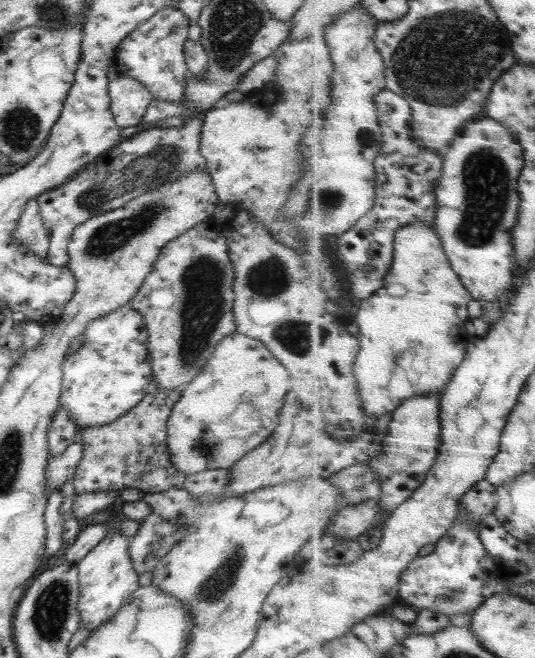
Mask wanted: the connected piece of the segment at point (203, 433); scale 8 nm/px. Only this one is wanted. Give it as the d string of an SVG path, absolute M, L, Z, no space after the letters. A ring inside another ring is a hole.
M234 331L231 335L224 336L223 339L216 343L213 355L205 362L205 365L201 368L201 371L191 380L188 384L182 386L180 389L179 399L172 406L172 412L168 418L166 431L168 443L168 453L170 453L170 460L178 471L185 473L186 475L202 472L202 470L224 468L229 469L237 460L243 458L248 452L256 449L260 444L263 444L274 432L278 425L278 418L280 417L280 408L284 406L284 398L286 398L286 392L291 391L294 385L293 378L290 376L286 367L270 352L270 349L260 340L253 339L252 337L237 333ZM240 406L250 406L246 408L248 412L242 416L242 422L238 418L238 408Z

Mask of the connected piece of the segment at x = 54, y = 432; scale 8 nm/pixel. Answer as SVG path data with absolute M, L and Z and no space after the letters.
M59 404L56 416L54 416L47 432L49 456L56 457L60 456L62 452L66 452L66 448L70 446L70 443L73 443L73 438L79 430L81 430L80 427L72 422L68 412Z

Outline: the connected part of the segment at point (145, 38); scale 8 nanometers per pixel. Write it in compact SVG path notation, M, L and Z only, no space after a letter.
M164 8L162 11L155 12L148 20L139 24L133 32L129 32L124 40L119 42L116 48L116 62L120 62L124 66L124 72L128 76L132 76L139 83L142 83L153 98L156 97L158 100L181 105L185 101L183 98L187 80L191 77L184 56L184 45L188 40L189 25L189 18L179 9Z

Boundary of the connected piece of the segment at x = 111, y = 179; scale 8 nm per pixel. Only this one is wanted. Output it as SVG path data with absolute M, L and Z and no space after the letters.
M195 115L188 118L188 123L180 127L150 127L137 132L129 138L122 139L116 146L109 148L102 155L96 157L86 169L72 177L65 186L60 185L50 191L39 194L36 198L40 215L45 227L49 232L49 243L47 246L47 262L54 266L61 267L68 264L69 256L67 246L69 236L75 226L94 217L102 216L105 212L122 208L129 200L154 190L167 182L172 182L189 172L200 172L205 170L206 159L200 152L200 135L203 130L202 115Z

